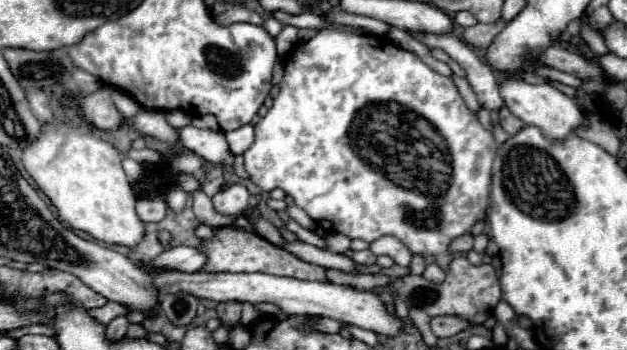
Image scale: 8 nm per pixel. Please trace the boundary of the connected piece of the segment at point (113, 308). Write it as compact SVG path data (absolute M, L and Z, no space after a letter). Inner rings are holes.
M108 301L104 307L90 309L90 311L88 311L88 315L90 315L96 323L106 325L106 323L110 323L112 319L116 319L116 317L120 317L120 315L128 315L128 309L126 309L126 307L122 307L122 305L118 305L118 303Z

